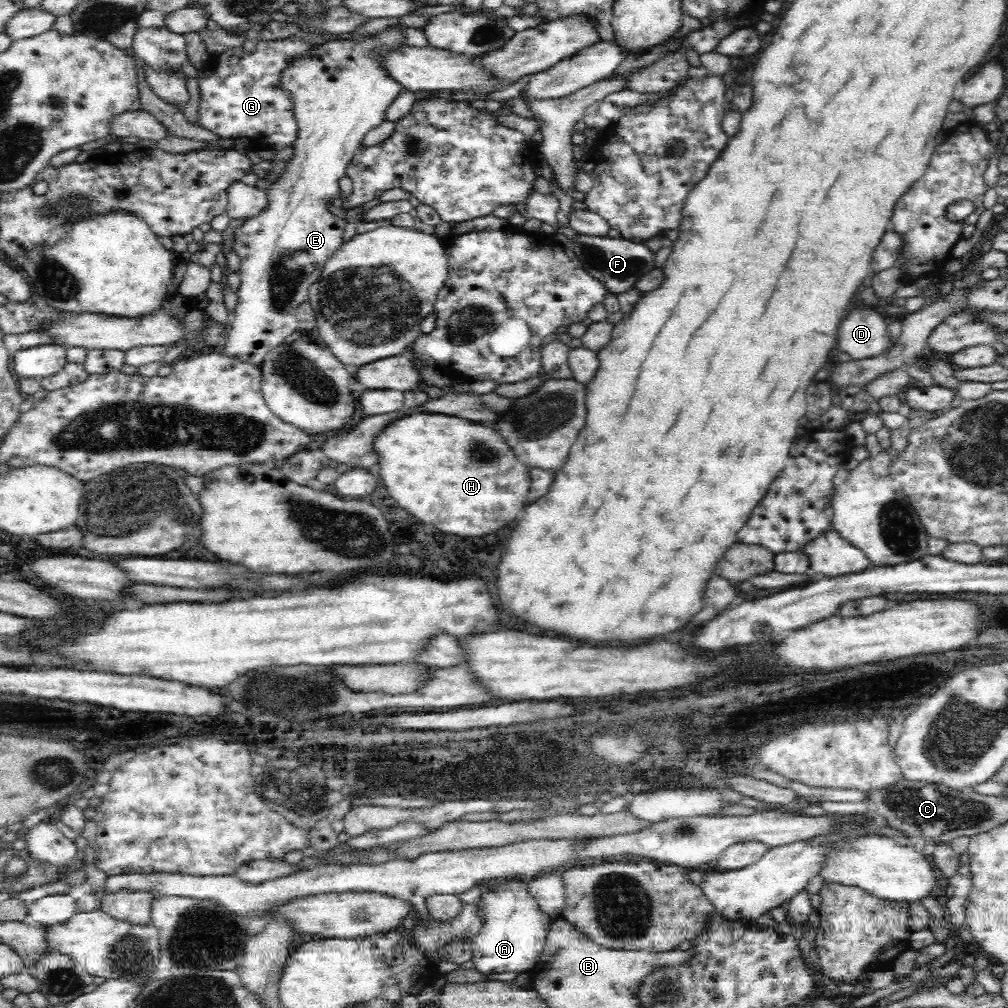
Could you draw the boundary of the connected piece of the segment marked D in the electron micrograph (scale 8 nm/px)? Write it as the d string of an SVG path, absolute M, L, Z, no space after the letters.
M870 304L852 308L836 328L836 344L854 360L876 356L892 347L887 323L884 313L874 311Z

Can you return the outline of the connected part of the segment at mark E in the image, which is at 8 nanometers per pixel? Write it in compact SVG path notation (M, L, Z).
M396 24L396 26L388 26L380 32L376 32L372 36L372 41L365 42L351 42L351 41L332 41L326 44L322 44L318 49L313 51L313 58L297 61L292 64L290 68L287 69L283 74L283 84L284 87L294 96L294 104L296 111L296 119L298 119L298 138L295 142L291 144L294 154L291 156L290 160L286 162L284 172L276 180L276 182L271 185L264 186L264 191L268 193L270 197L270 206L266 212L262 212L260 216L256 218L250 218L250 220L245 221L242 226L234 230L234 242L232 242L232 250L234 254L238 254L240 258L240 286L238 287L237 296L238 303L234 308L235 318L231 322L230 332L228 332L228 340L226 344L221 347L223 352L228 353L228 355L236 357L236 359L241 361L246 361L250 364L261 366L262 359L268 351L272 348L278 346L280 343L290 336L294 331L299 329L299 320L296 318L297 308L303 302L309 300L309 288L312 284L316 283L321 278L321 272L331 256L340 250L340 246L343 244L342 234L346 230L346 219L342 220L336 215L333 215L326 206L332 202L332 198L340 197L340 189L338 186L338 181L340 178L345 176L346 167L350 164L350 160L355 156L356 150L364 140L364 136L367 132L370 132L376 126L380 126L386 118L387 110L391 107L392 102L396 100L396 97L400 95L405 89L391 76L391 72L384 67L384 58L388 56L388 53L392 53L401 50L403 47L407 46L407 38L405 31L407 30L404 24Z

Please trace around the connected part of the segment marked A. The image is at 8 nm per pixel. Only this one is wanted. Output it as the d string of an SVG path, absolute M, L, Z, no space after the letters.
M516 878L508 880L504 888L496 885L497 883L491 883L482 886L482 894L476 902L482 907L484 927L474 941L470 941L474 969L486 975L504 972L532 973L542 956L546 936L553 921L540 912L538 903L529 893L526 881Z

